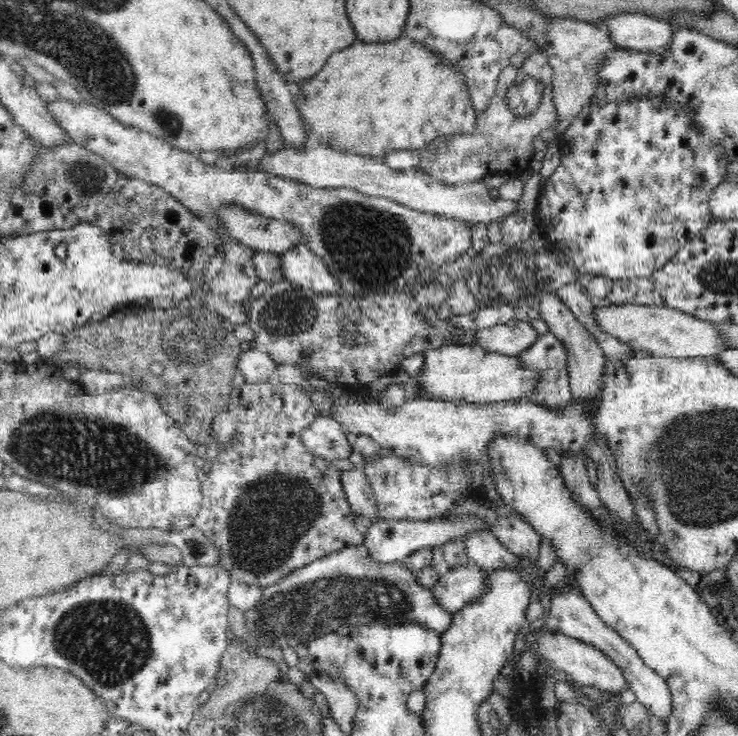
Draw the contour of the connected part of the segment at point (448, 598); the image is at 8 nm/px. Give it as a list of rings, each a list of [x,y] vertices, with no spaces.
[[[466,567],[449,569],[446,573],[439,574],[429,591],[435,603],[452,614],[481,593],[486,575],[482,570],[474,572]]]

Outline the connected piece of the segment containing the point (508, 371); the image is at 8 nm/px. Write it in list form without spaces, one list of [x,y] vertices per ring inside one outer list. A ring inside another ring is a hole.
[[[446,345],[430,350],[423,355],[424,364],[418,374],[411,379],[415,382],[415,391],[410,398],[440,400],[454,403],[489,403],[530,397],[533,386],[537,383],[538,370],[524,370],[519,367],[515,356],[484,352],[481,348],[471,345]]]

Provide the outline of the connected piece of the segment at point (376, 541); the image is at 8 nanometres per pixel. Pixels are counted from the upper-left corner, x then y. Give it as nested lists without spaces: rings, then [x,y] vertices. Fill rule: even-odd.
[[[436,517],[428,521],[398,521],[398,520],[378,520],[372,523],[367,535],[365,536],[364,546],[366,546],[368,555],[374,563],[378,565],[388,565],[391,563],[402,562],[412,551],[419,548],[432,546],[444,546],[448,540],[458,538],[463,541],[470,532],[474,530],[488,530],[484,520],[474,520],[473,517],[464,517],[462,520],[451,523],[446,518]]]

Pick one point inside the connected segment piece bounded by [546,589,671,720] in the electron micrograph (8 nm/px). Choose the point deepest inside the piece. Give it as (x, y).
(571, 613)

